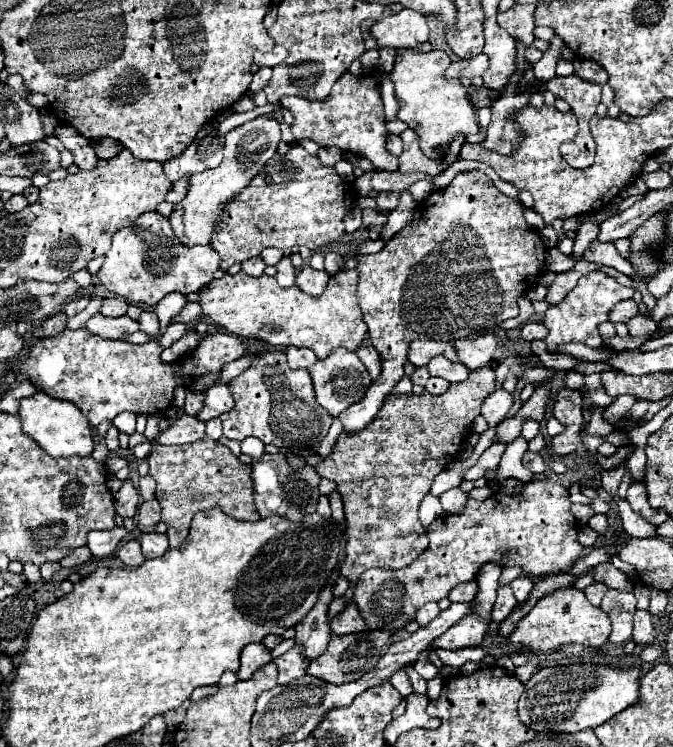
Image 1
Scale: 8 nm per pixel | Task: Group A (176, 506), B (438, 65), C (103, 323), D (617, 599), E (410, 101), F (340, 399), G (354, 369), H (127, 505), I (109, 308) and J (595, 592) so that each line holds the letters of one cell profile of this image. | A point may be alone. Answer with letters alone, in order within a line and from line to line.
A
B E
C
D
F G
H
I
J

